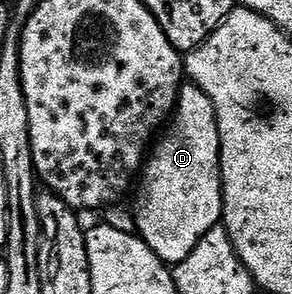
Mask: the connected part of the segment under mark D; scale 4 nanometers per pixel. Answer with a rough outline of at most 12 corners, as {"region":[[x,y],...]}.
{"region":[[181,84],[136,232],[169,267],[221,224],[218,115]]}

